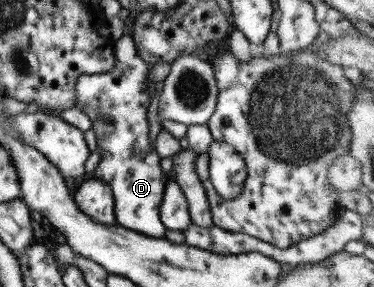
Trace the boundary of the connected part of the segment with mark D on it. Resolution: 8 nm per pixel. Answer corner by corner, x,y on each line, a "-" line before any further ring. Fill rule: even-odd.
123,35
121,38
113,42
115,57
115,68
111,70
109,75
95,76
94,74
81,74
77,77
75,87
76,104
75,106
81,110
91,122
91,130
95,134
96,146
101,151
101,158
97,163
91,177
101,179
109,185
112,192
113,212
116,224
133,230
146,237
163,239
166,228
160,221
158,208
162,199
165,183
168,180
159,166
160,158
155,153
154,145
149,139
149,128
146,119
147,107
151,98
151,84
146,80
149,73
150,64
147,64
137,57
135,44
129,35
-
100,114
105,114
105,122
100,119

